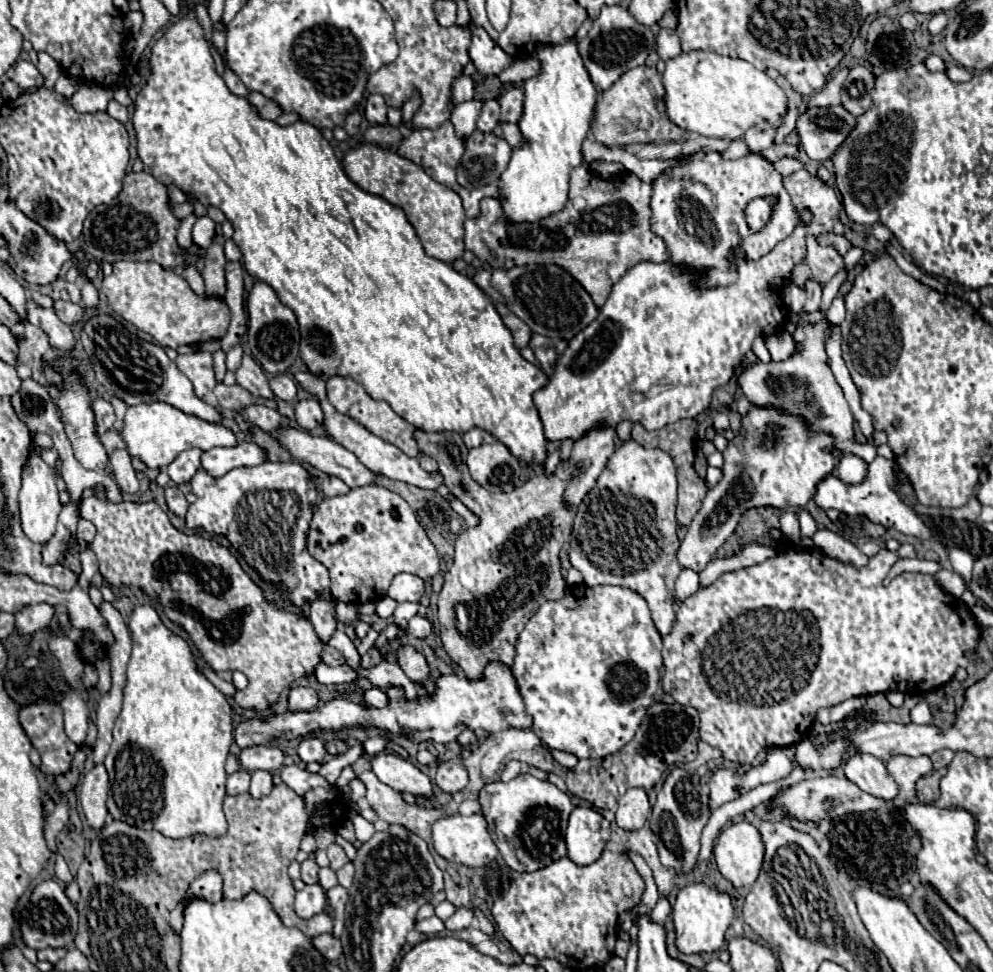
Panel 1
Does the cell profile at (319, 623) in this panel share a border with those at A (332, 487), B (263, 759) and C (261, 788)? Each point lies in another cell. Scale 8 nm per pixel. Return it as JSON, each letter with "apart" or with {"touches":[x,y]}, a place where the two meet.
{"A":"apart","B":"apart","C":"apart"}

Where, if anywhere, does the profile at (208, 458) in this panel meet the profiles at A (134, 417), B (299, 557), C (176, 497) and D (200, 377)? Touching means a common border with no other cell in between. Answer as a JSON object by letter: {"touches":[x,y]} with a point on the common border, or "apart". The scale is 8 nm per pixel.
{"A":{"touches":[220,446]},"B":{"touches":[231,469]},"C":"apart","D":"apart"}

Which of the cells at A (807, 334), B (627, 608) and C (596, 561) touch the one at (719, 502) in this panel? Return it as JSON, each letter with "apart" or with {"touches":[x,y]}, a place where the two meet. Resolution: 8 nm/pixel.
{"A":{"touches":[805,420]},"B":"apart","C":{"touches":[677,553]}}

